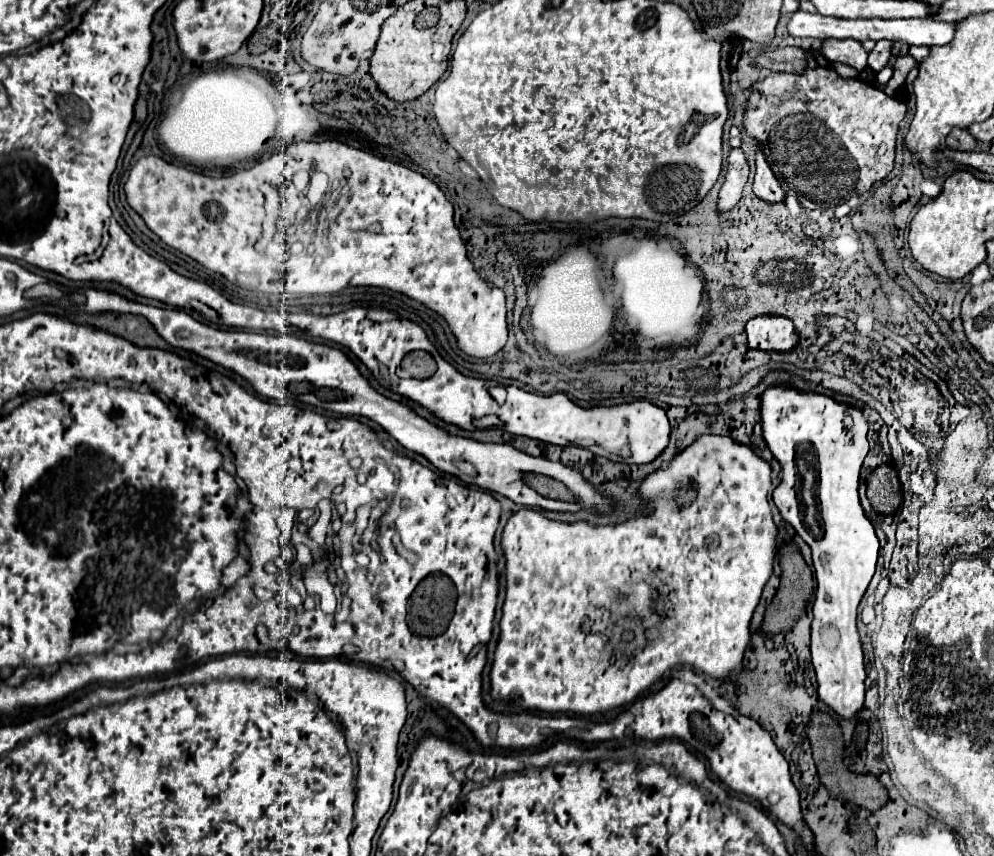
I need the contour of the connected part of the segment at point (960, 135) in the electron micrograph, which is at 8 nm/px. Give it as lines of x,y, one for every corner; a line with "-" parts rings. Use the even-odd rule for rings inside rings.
967,129
951,131
945,143
947,143
947,149
953,149
953,151
975,151
977,149
977,141
969,135

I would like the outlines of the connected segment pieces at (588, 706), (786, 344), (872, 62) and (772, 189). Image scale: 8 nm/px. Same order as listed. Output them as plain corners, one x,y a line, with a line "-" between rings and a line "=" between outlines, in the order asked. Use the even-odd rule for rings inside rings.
703,435
699,437
691,447
687,447
683,453
675,455
673,461
667,467
661,467
653,475
649,475
641,483
641,497
649,499
653,505
653,513
649,517
639,517
625,521
615,527
593,527
589,523
559,523
559,521
549,521
541,517
533,509
523,509
515,515
505,525
503,531
503,553
507,559
507,597
503,605
503,619
501,619
501,639
495,649
495,659
493,659
493,669
491,669
491,697
493,699
503,699
503,701
513,701
519,705
523,711
539,711
539,713
577,713
577,715
591,715
591,713
601,713
609,711
615,707
621,707
629,701
633,701
641,691
645,691
653,681
657,681
665,671
669,671
675,665
689,665
691,669
701,669
703,673
723,679
731,671
741,669
743,653
749,645
749,621
751,615
761,599
761,591
767,583
767,579
773,575
773,559
777,555
777,527
771,517
767,493
771,489
771,467
767,461
757,457
751,447
733,443
729,437
719,437
719,435
-
645,581
649,587
657,589
662,601
655,601
652,611
663,617
663,621
652,627
646,637
647,643
643,649
633,651
631,645
627,645
627,655
607,655
605,643
613,635
613,615
611,615
611,601
615,591
631,591
627,587
629,583
639,583
=
759,315
747,323
745,333
747,333
749,347
761,351
785,353
785,351
793,351
799,343
793,321
785,317
=
879,41
875,47
869,51
869,69
879,73
887,63
891,61
891,41
=
761,153
757,155
755,165
757,165
757,171
755,171
755,181
753,181
753,193
769,205
781,203
785,199
785,191
779,185
773,171
769,169
769,165
765,163
765,157

